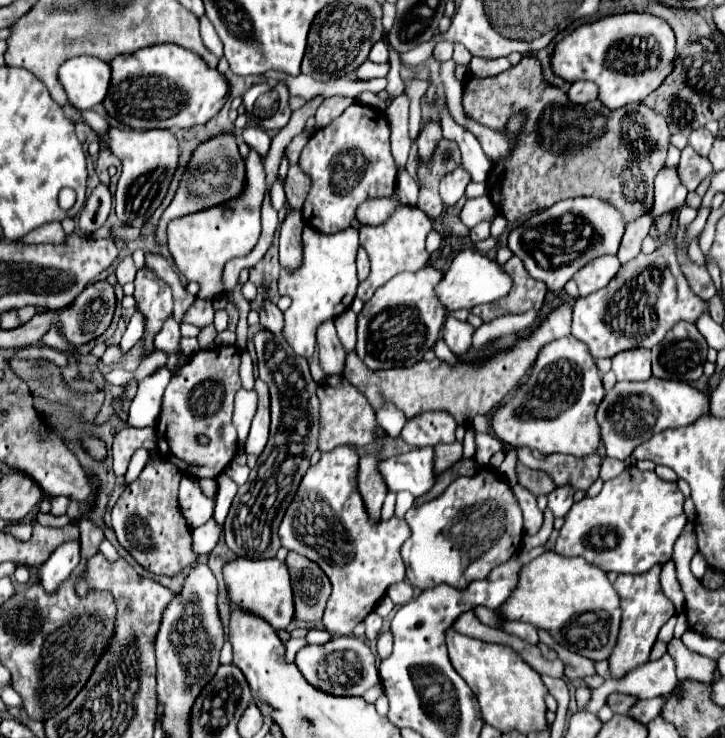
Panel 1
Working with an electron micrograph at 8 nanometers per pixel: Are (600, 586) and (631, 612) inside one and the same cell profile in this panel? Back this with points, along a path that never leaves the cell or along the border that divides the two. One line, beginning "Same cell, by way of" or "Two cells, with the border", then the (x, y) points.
Two cells, with the border (608, 660), (616, 646), (622, 616), (621, 599), (618, 597), (613, 583)

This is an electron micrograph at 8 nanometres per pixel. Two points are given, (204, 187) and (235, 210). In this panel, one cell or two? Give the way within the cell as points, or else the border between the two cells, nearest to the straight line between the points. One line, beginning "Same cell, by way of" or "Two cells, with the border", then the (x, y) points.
Two cells, with the border (178, 217), (191, 215), (192, 213), (204, 211), (204, 209), (215, 206), (222, 206), (239, 198), (240, 195), (244, 194), (247, 185), (245, 168)

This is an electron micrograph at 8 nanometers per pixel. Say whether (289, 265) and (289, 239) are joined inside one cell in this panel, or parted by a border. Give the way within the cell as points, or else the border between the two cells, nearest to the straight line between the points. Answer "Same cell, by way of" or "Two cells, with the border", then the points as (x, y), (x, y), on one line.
Same cell, by way of (291, 252)

